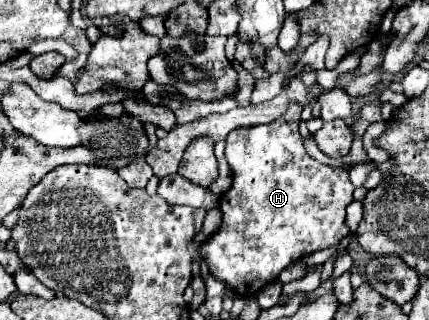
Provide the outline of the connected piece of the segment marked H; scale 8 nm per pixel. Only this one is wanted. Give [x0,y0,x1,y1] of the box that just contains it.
[200,106,354,298]

